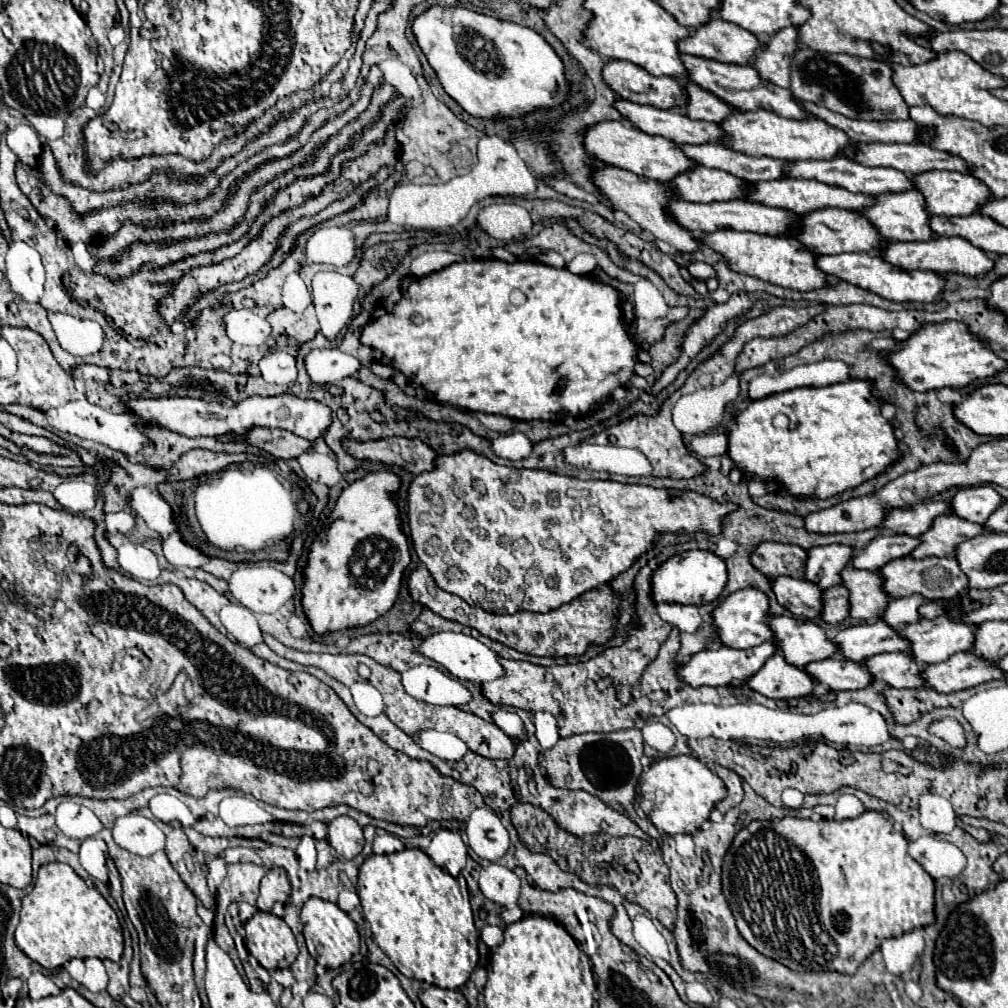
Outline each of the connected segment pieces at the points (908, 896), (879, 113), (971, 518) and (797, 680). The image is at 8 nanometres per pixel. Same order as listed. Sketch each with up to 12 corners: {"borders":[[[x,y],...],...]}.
{"borders":[[[880,812],[754,820],[722,862],[742,938],[854,974],[934,922]],[[800,48],[790,92],[860,120],[908,120],[880,60]],[[992,486],[960,488],[950,514],[982,524],[1002,498]],[[776,652],[742,686],[768,698],[800,698],[814,682]]]}

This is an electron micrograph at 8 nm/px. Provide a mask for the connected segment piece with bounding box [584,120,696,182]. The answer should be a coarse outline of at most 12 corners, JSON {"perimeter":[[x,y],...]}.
{"perimeter":[[618,120],[584,130],[594,160],[668,182],[696,162]]}

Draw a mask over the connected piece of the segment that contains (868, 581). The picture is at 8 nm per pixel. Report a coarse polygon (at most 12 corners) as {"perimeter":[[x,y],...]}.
{"perimeter":[[846,566],[848,616],[878,618],[890,596],[876,572]]}

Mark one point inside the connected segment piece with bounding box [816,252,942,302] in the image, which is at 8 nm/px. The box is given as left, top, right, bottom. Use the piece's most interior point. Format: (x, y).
(864, 270)

